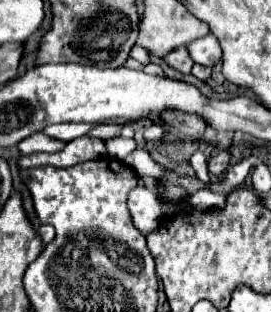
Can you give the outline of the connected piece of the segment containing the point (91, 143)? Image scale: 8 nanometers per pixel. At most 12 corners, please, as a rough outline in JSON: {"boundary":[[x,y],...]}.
{"boundary":[[77,137],[59,153],[21,155],[19,165],[71,167],[105,157],[105,141]]}

